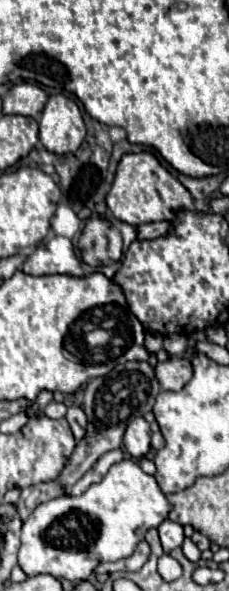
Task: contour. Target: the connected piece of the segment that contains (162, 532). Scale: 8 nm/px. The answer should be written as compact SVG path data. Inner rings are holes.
M166 519L162 521L162 525L158 525L158 535L160 535L160 541L162 541L162 547L166 553L170 553L172 549L180 547L182 541L184 541L184 531L182 531L182 525Z

